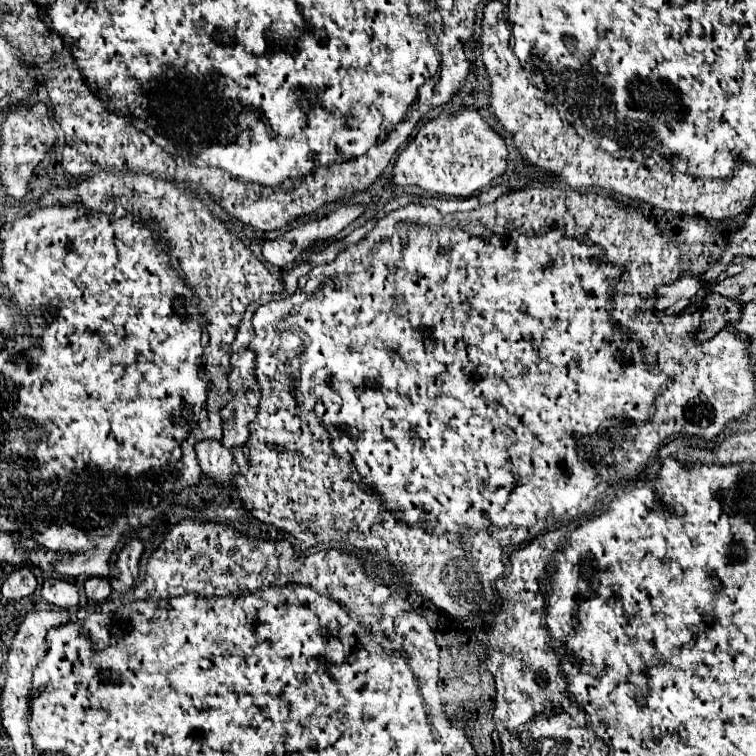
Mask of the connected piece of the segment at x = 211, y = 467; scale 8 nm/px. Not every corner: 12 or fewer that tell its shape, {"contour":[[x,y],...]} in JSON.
{"contour":[[217,439],[195,445],[203,473],[227,479],[237,469],[233,451]]}

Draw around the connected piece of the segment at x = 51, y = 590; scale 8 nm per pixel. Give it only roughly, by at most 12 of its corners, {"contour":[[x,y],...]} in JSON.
{"contour":[[45,579],[41,595],[63,609],[77,607],[79,587],[67,579]]}

